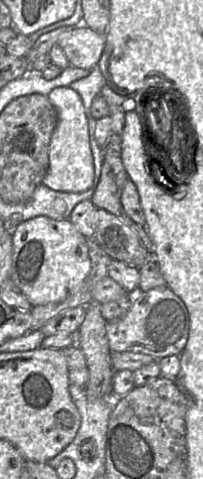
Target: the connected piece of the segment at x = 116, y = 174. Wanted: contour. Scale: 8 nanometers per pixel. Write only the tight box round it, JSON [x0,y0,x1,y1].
[91,157,152,249]

